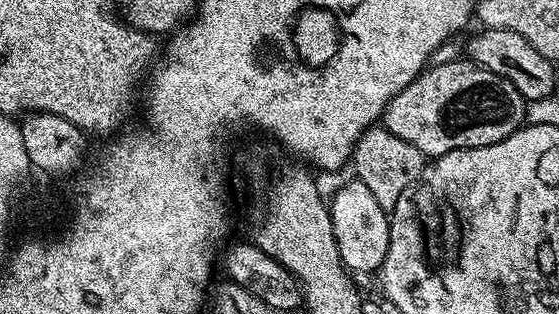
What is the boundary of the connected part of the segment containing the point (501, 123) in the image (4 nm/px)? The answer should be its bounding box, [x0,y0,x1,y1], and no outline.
[381,60,526,160]

